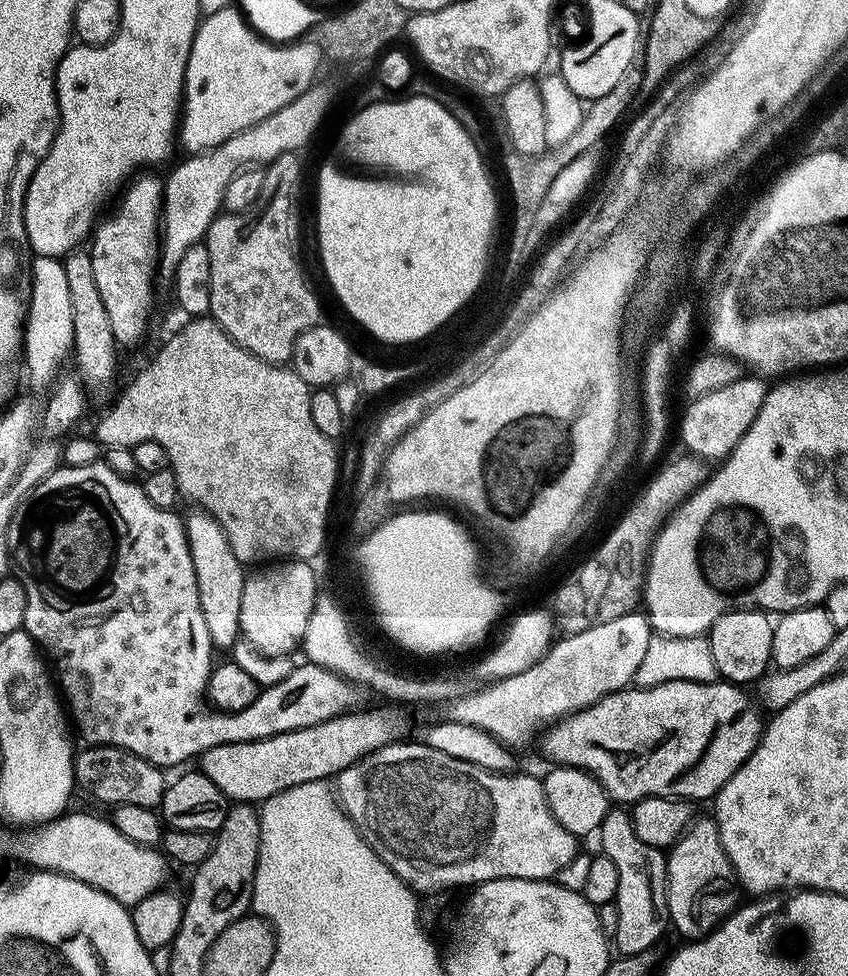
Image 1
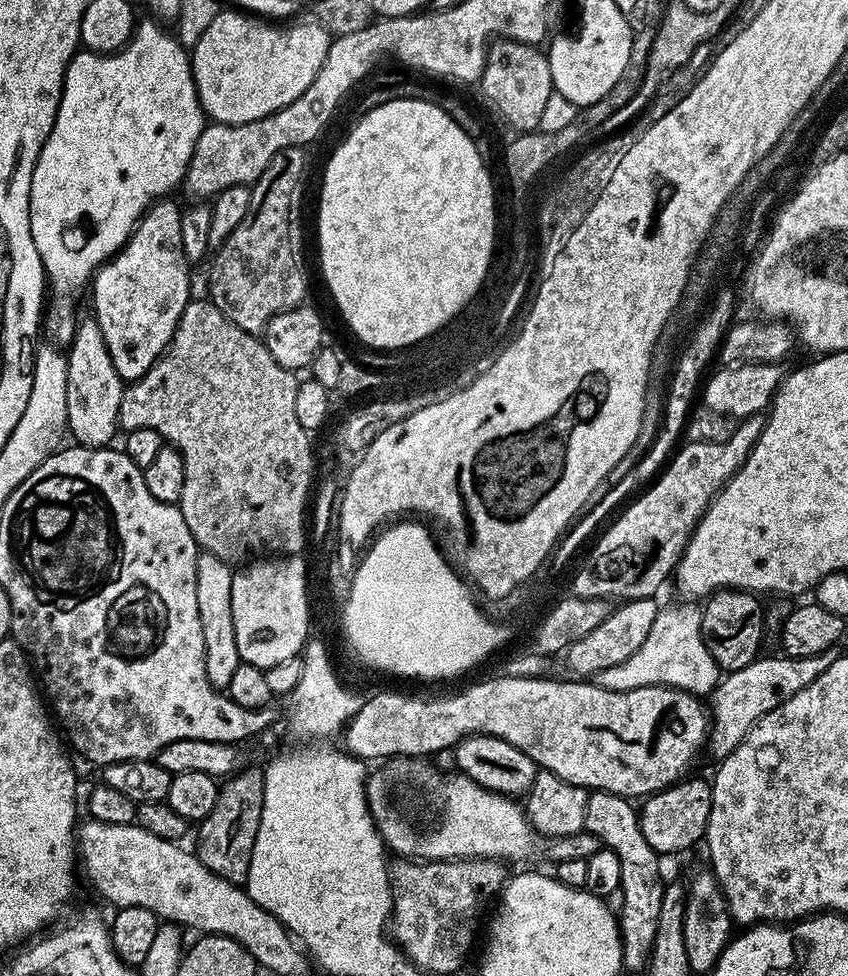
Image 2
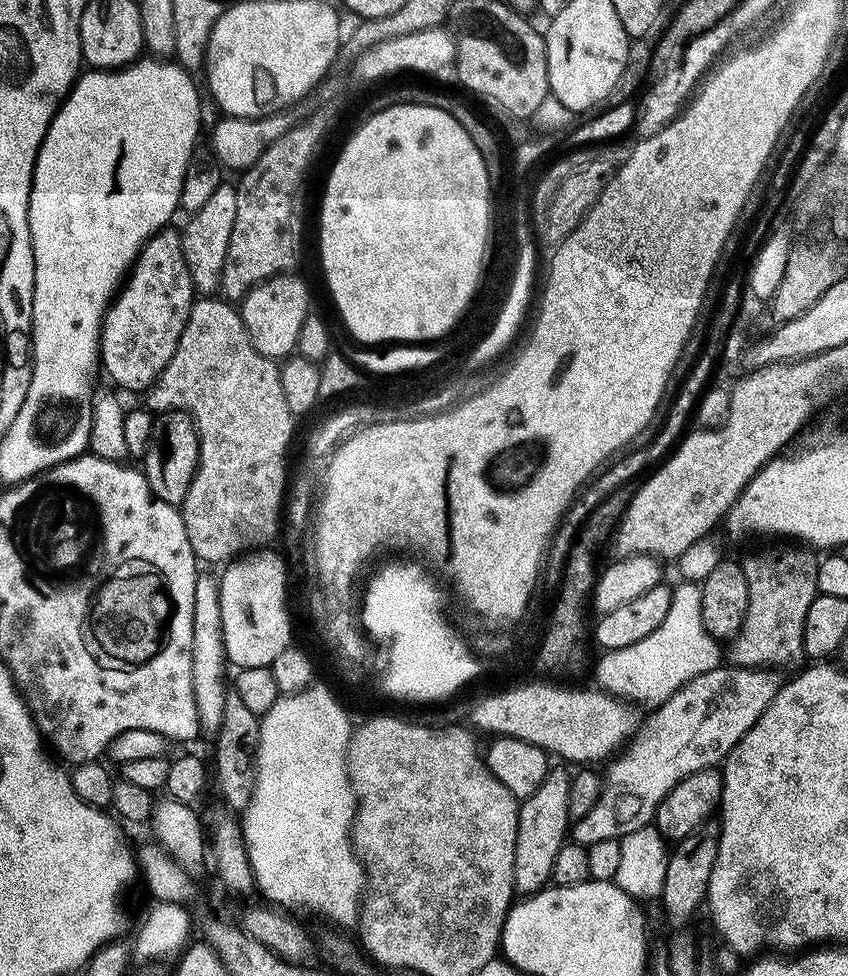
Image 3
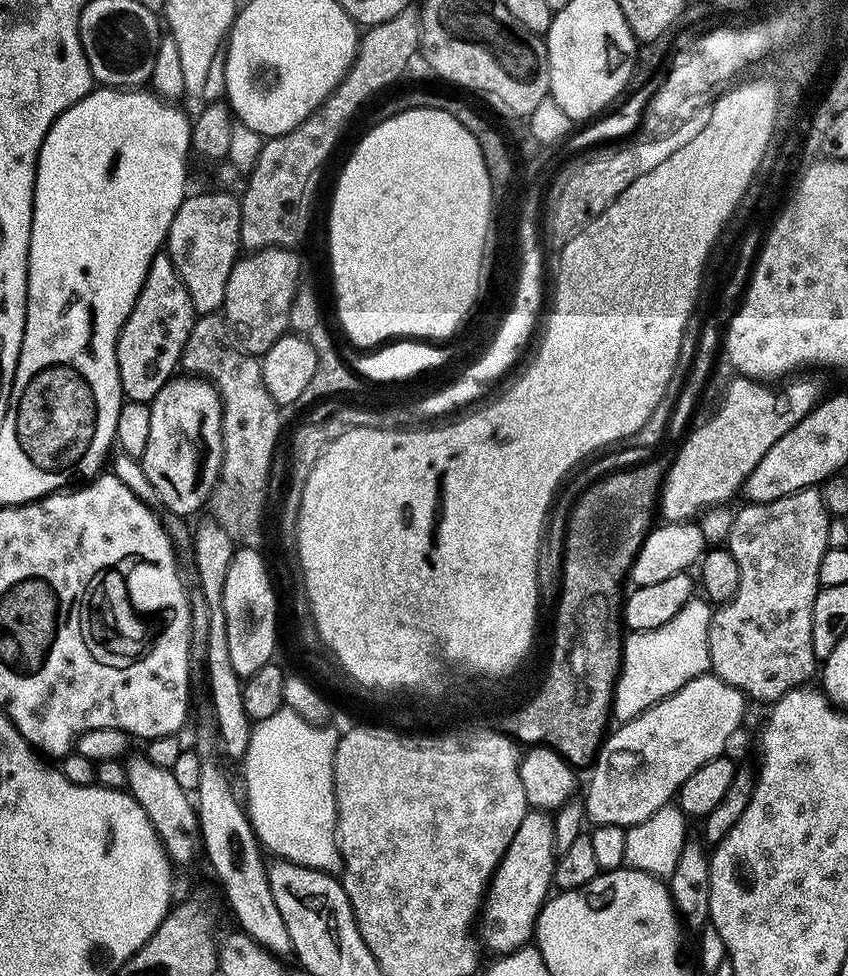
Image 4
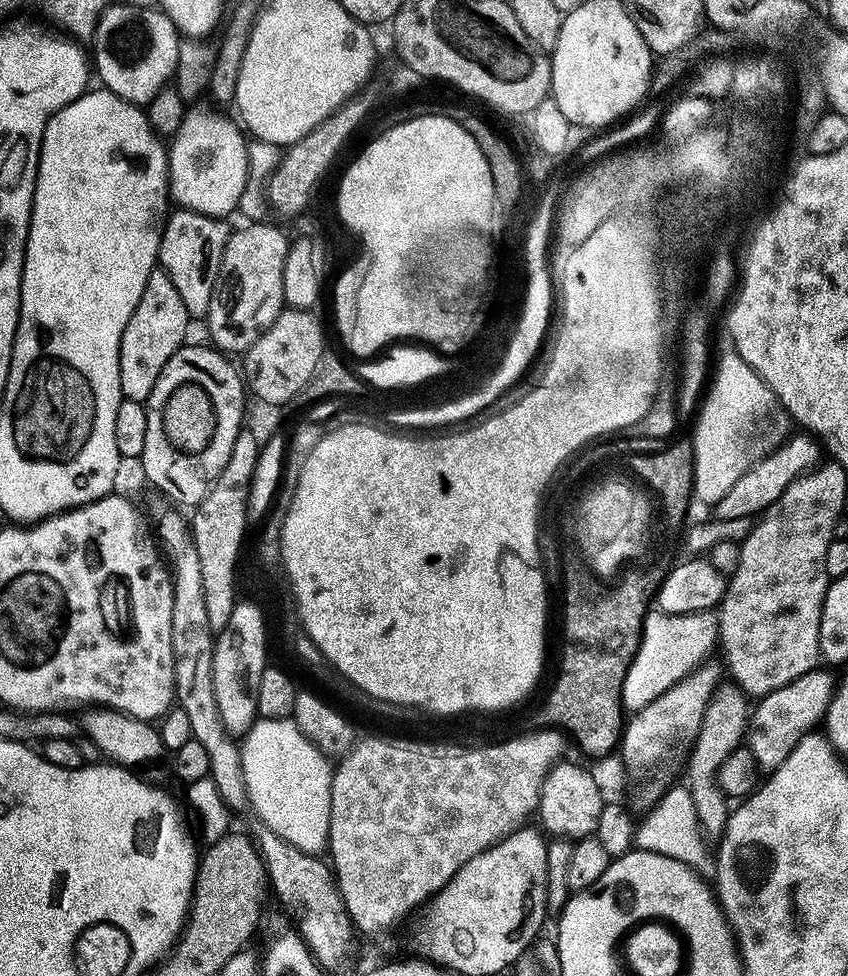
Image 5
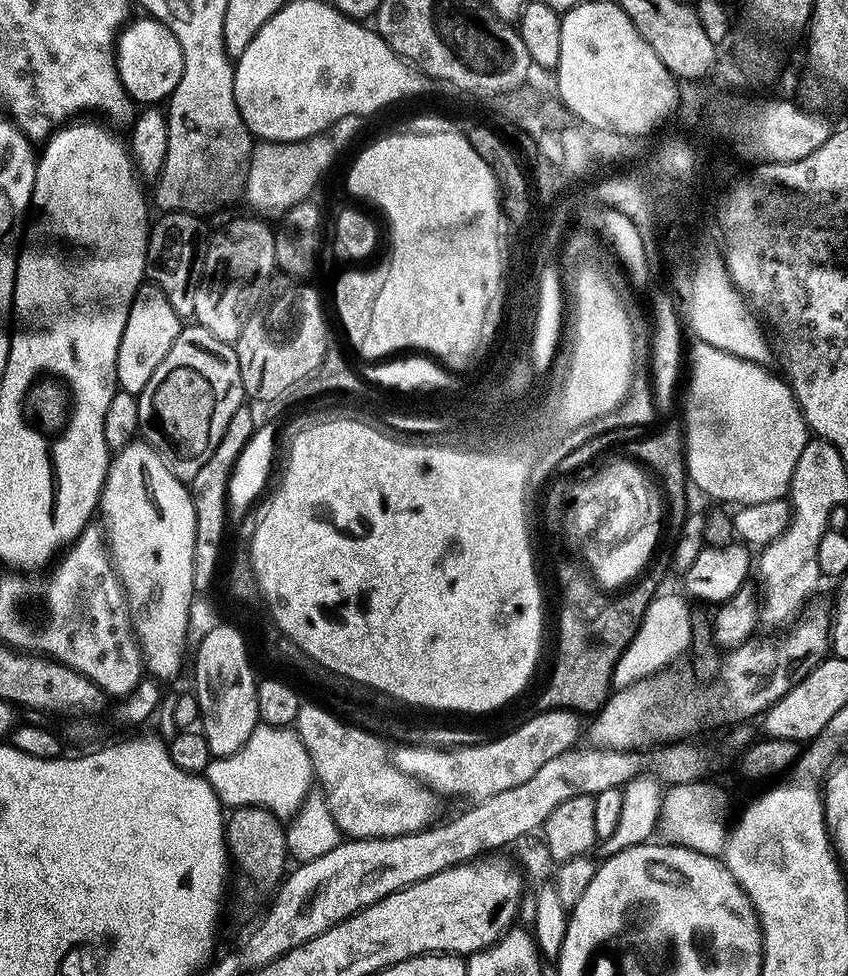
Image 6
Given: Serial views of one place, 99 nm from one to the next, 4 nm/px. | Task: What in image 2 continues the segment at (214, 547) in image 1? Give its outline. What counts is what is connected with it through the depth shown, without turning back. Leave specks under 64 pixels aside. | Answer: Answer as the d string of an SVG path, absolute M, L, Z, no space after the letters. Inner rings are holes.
M204 552L196 557L196 593L198 594L198 619L202 621L202 642L206 654L206 674L213 688L227 690L234 670L241 658L238 641L234 639L234 610L230 606L230 586L234 575L233 565Z

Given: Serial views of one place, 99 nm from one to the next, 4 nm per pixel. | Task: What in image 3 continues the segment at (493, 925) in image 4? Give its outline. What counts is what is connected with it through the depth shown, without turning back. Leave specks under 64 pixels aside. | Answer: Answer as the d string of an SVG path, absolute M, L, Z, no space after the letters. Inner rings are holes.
M549 771L547 778L538 786L532 796L528 796L518 808L518 827L516 829L516 870L514 884L517 889L539 890L552 879L554 858L566 843L570 832L568 803L572 800L572 781L566 775Z

